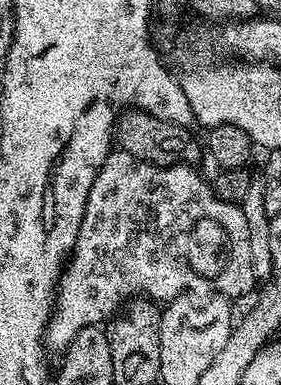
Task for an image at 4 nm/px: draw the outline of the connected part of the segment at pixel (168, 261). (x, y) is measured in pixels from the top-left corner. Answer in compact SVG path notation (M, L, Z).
M122 150L110 151L109 157L103 162L91 186L91 194L87 198L87 210L83 214L83 222L79 228L79 238L59 281L55 307L47 329L47 344L50 349L63 350L72 342L75 334L79 334L79 330L104 325L111 316L109 307L116 302L117 295L125 288L125 283L134 284L141 291L138 293L154 301L172 300L173 258L179 256L183 248L177 244L183 244L183 240L193 240L193 238L197 240L197 236L203 236L205 240L205 230L201 230L203 220L205 224L219 224L225 232L231 232L231 236L237 236L237 232L239 236L245 236L247 218L240 204L222 200L212 187L209 189L193 172L194 169L189 166L160 168L140 161L138 157L132 157Z

